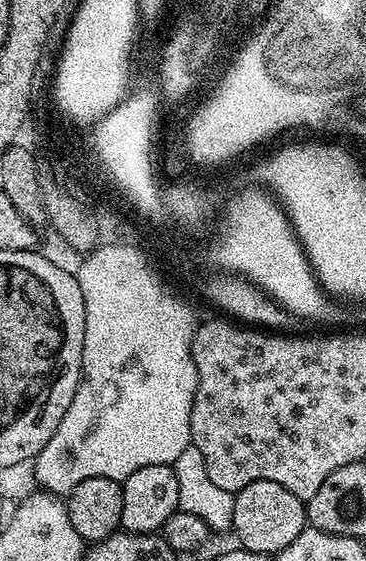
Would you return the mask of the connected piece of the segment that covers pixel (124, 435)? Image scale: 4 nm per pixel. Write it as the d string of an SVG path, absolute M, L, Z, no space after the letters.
M101 250L94 254L93 258L81 269L81 289L84 290L83 308L85 309L85 321L83 323L83 340L79 347L79 381L77 391L71 400L69 407L63 412L63 418L59 420L55 432L44 448L39 451L35 459L37 465L38 487L44 488L54 496L68 495L75 484L79 484L88 478L112 478L124 480L131 476L131 472L139 472L139 468L148 466L168 466L176 457L191 444L189 436L189 413L193 410L193 394L197 391L197 369L193 364L193 354L189 351L189 343L192 341L191 325L189 326L189 310L181 298L176 298L165 287L165 282L160 278L158 271L152 265L145 266L133 250Z

